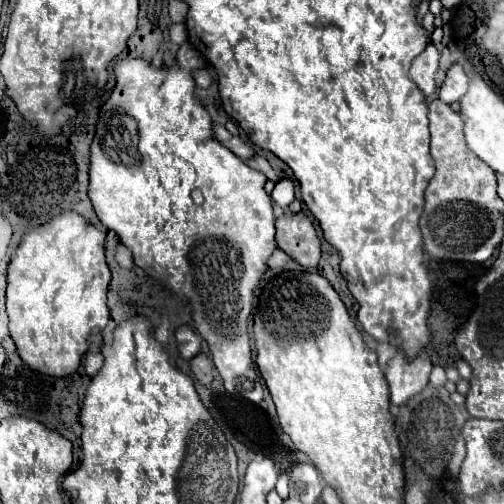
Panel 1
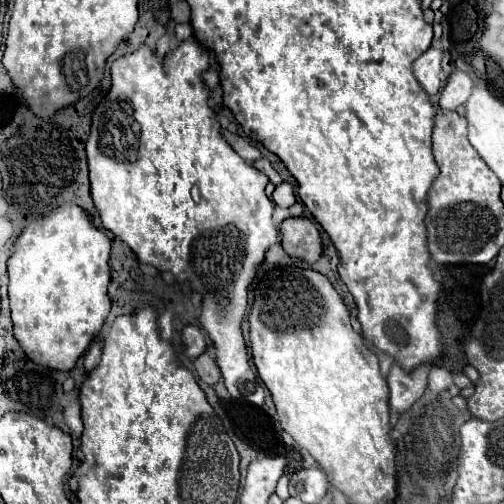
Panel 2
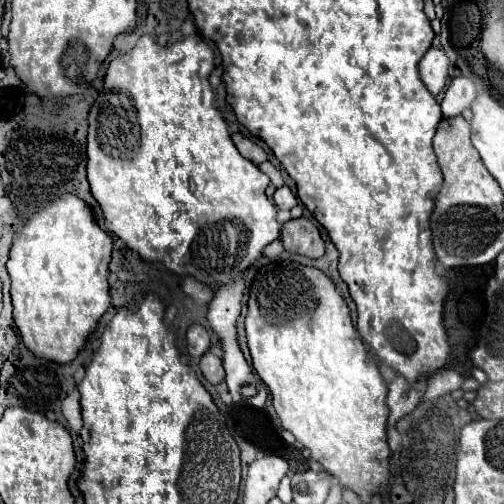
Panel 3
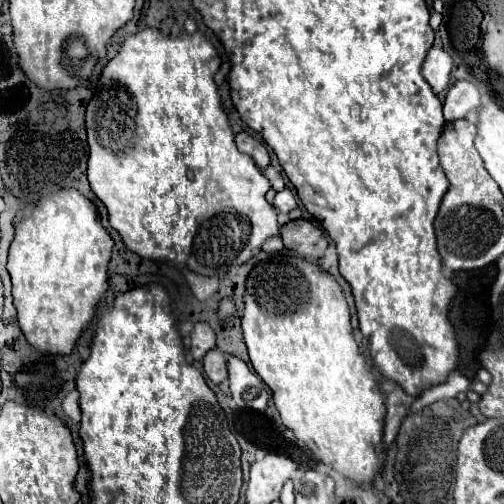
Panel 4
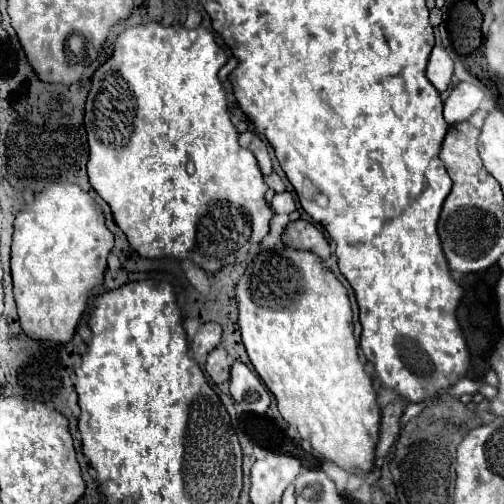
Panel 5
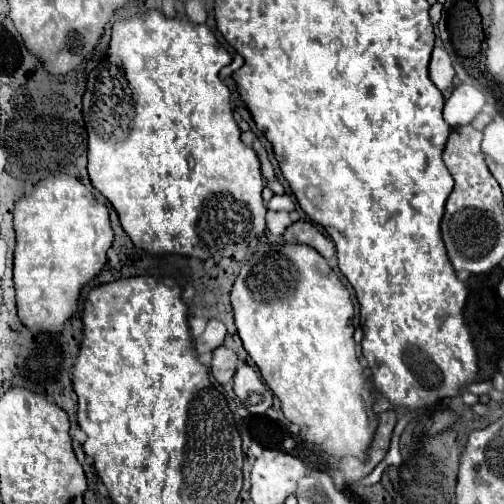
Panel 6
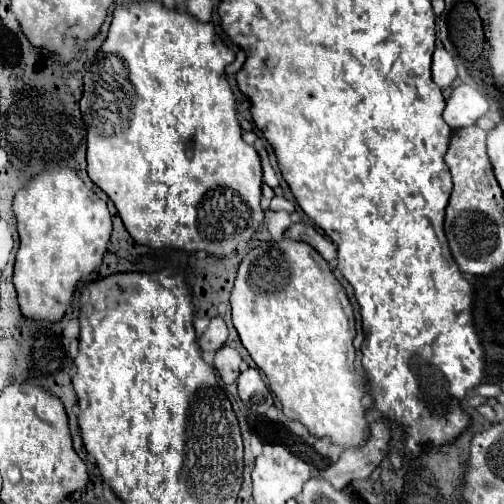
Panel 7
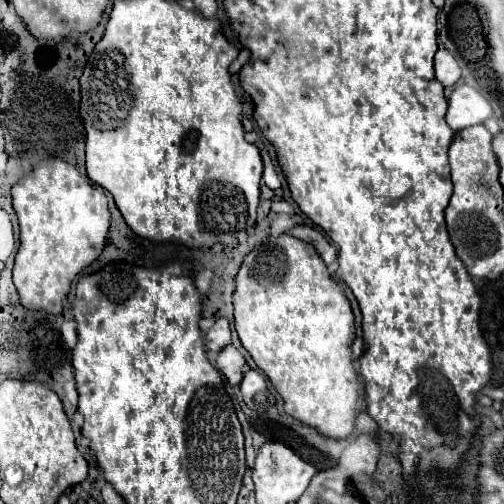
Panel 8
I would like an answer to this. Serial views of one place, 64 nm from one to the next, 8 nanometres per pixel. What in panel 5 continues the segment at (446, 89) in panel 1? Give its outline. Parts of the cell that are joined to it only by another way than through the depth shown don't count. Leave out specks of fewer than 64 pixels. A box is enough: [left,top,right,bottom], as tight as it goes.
[444,82,484,126]

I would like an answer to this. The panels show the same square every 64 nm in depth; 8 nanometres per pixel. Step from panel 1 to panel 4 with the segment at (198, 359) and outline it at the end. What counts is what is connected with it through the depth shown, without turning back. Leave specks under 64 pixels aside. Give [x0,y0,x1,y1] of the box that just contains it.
[204,348,228,384]

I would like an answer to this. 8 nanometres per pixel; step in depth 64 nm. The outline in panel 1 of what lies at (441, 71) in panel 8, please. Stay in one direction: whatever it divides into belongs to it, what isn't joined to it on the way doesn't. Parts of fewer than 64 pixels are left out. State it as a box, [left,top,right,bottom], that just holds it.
[410,44,440,96]

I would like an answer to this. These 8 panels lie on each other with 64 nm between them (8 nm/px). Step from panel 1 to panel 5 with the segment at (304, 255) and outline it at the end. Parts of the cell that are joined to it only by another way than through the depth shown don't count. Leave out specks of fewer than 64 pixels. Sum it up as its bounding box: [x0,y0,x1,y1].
[282,220,330,260]

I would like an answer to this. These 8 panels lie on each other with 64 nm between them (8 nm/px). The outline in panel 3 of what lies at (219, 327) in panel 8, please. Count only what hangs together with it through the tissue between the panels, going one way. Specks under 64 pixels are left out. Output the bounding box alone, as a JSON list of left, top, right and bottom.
[186,324,212,362]

